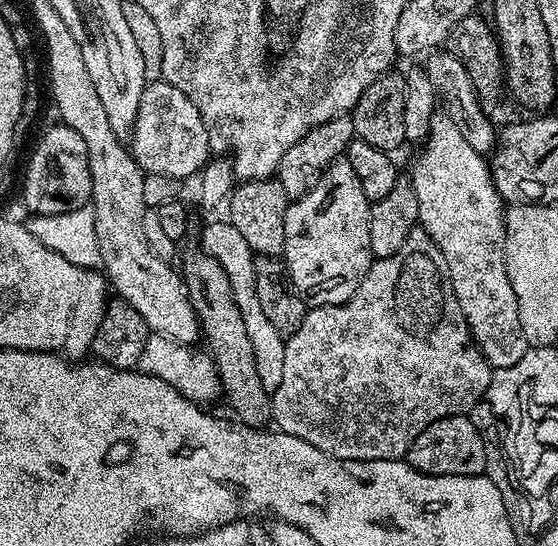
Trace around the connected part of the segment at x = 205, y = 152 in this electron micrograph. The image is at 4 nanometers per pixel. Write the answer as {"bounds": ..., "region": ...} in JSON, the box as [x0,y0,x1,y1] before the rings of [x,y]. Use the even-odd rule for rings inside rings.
{"bounds":[128,79,212,182],"region":[[[163,79],[147,83],[143,90],[128,148],[143,172],[168,174],[180,182],[185,181],[185,176],[197,177],[212,156],[200,110],[179,88]]]}

